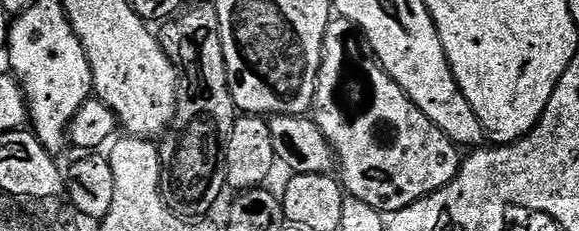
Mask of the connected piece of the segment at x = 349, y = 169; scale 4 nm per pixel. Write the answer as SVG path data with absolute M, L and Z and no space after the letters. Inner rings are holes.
M338 16L330 20L323 39L311 116L333 149L339 166L339 180L346 194L363 199L363 203L375 207L382 215L392 215L447 187L447 183L451 183L461 170L463 157L457 154L460 152L453 140L439 131L439 127L435 127L435 123L431 123L431 119L427 119L427 115L423 115L423 111L419 111L409 96L385 74L385 70L377 64L376 57L361 40L361 29L355 23Z

